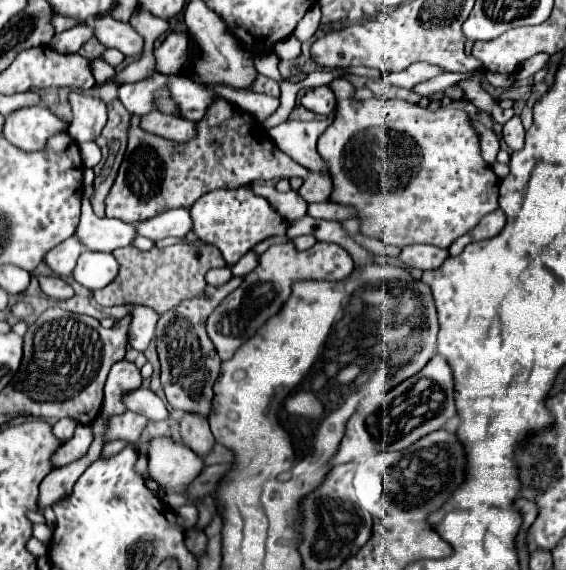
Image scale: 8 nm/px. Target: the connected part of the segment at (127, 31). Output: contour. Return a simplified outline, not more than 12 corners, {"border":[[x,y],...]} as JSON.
{"border":[[112,16],[94,20],[98,40],[124,56],[140,56],[144,38]]}

